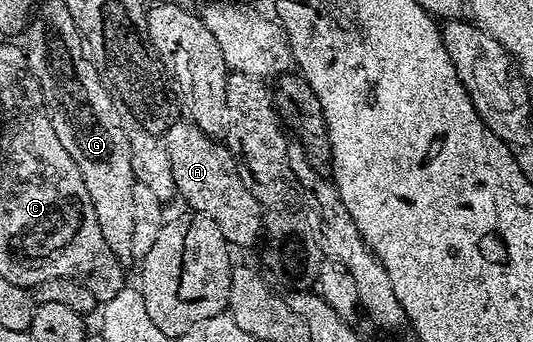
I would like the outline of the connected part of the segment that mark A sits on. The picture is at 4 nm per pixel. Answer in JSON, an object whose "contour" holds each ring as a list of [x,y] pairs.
{"contour":[[[175,120],[169,125],[165,139],[167,156],[171,156],[171,176],[175,176],[177,194],[189,205],[186,207],[192,213],[211,216],[230,247],[253,246],[257,241],[258,245],[263,238],[261,205],[243,177],[234,151],[224,141],[203,132],[188,120]]]}

